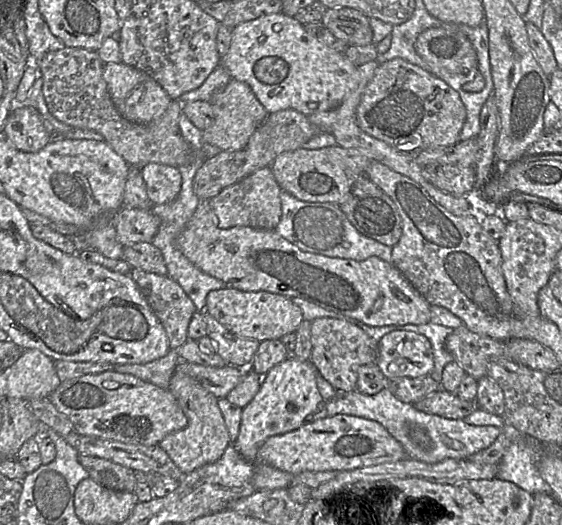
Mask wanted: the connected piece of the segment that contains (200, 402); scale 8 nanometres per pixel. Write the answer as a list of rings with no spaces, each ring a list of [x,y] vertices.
[[[182,372],[173,374],[169,390],[187,417],[188,424],[184,429],[167,435],[159,446],[184,474],[189,474],[217,461],[231,444],[230,436],[218,406],[218,398],[211,392]]]

